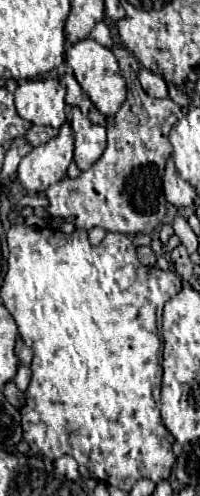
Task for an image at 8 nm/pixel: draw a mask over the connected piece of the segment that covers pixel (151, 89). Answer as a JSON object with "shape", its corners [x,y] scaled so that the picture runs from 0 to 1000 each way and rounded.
{"shape":[[[705,137],[695,161],[705,161],[715,181],[725,181],[745,194],[765,194],[765,198],[835,198],[835,194],[845,194],[845,185],[835,185],[835,165],[825,165],[805,153],[765,149],[755,141]]]}

